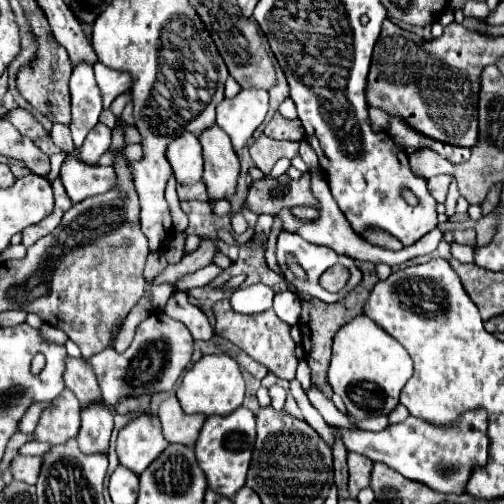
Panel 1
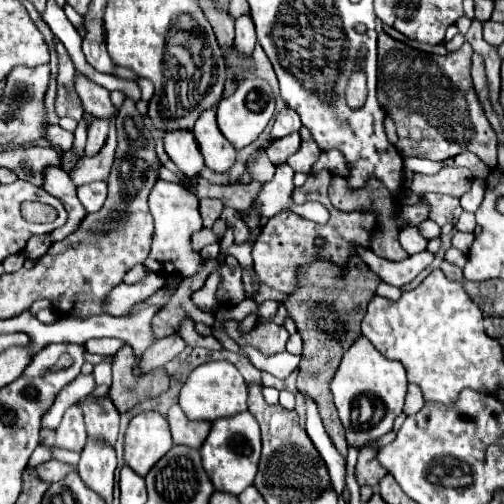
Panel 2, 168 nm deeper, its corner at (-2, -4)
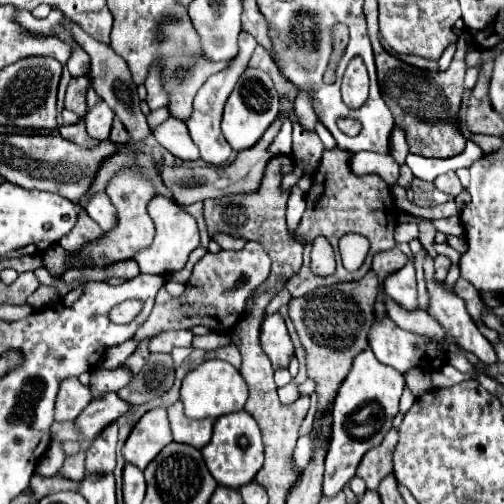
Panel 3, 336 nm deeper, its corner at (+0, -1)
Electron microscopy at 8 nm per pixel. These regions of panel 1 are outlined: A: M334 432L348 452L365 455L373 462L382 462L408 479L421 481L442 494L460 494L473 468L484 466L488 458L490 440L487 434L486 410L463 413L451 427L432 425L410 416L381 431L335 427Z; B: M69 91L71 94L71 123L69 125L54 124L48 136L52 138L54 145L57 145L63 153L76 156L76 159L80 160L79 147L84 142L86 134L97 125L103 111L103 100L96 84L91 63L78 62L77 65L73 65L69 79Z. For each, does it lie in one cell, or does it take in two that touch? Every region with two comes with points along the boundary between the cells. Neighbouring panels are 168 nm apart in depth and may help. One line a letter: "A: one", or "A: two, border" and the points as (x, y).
A: one
B: two, border (69, 125), (74, 145), (71, 153)

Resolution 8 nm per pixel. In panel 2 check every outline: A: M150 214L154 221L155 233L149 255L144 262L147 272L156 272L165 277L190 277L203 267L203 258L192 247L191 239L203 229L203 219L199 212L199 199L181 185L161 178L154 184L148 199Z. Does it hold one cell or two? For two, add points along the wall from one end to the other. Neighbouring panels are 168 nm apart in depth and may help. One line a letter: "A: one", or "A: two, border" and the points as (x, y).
A: one

